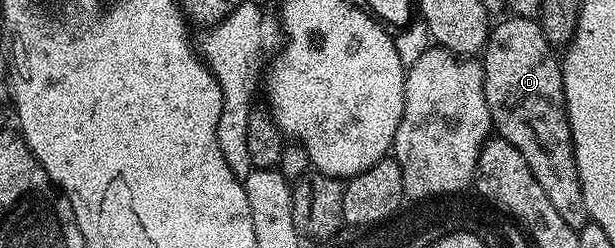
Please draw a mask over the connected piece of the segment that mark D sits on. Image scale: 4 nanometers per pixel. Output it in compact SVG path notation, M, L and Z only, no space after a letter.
M507 16L507 21L502 21L493 26L490 38L486 40L486 47L480 54L482 78L484 79L484 99L488 103L490 123L493 132L502 137L520 155L524 155L524 163L528 163L528 171L536 175L536 183L544 195L552 203L553 209L559 213L560 219L568 223L575 231L591 224L588 207L584 207L584 193L580 191L582 177L576 171L576 155L572 143L573 131L566 118L566 96L562 82L562 63L555 46L544 35L541 24L533 17Z

